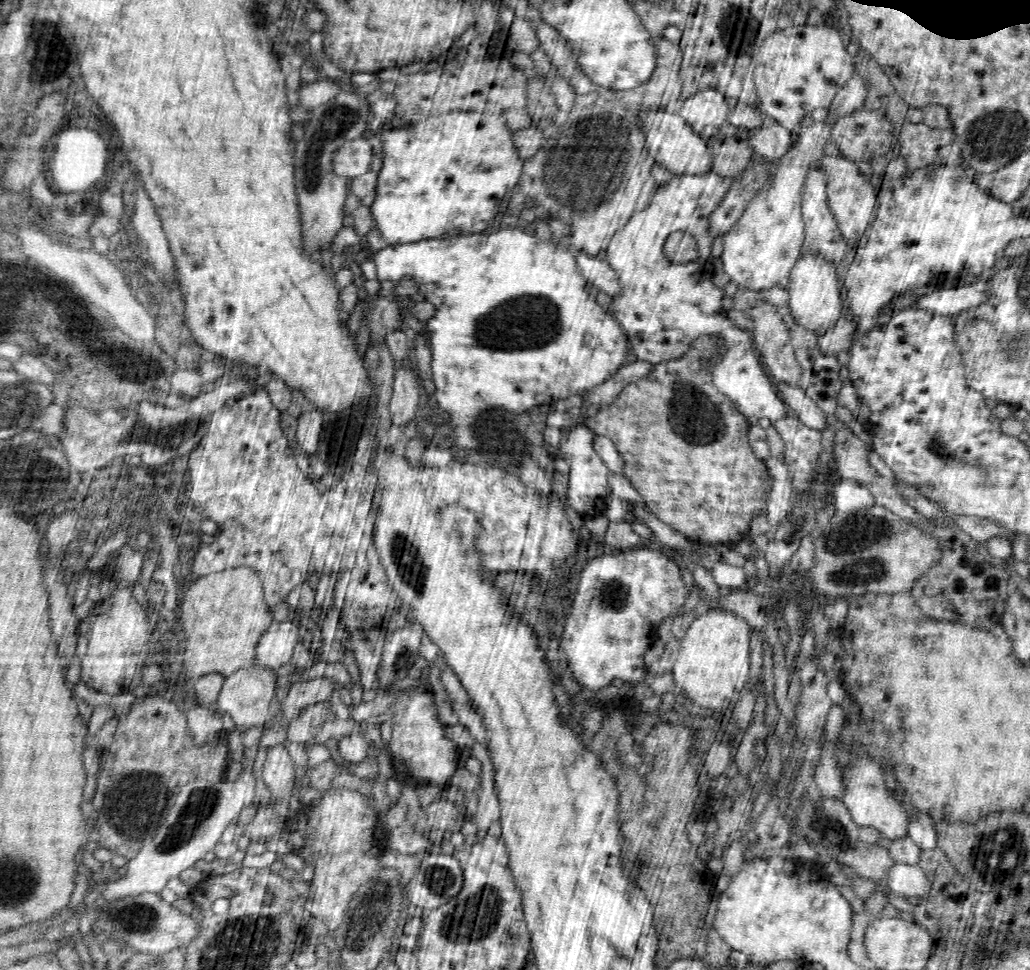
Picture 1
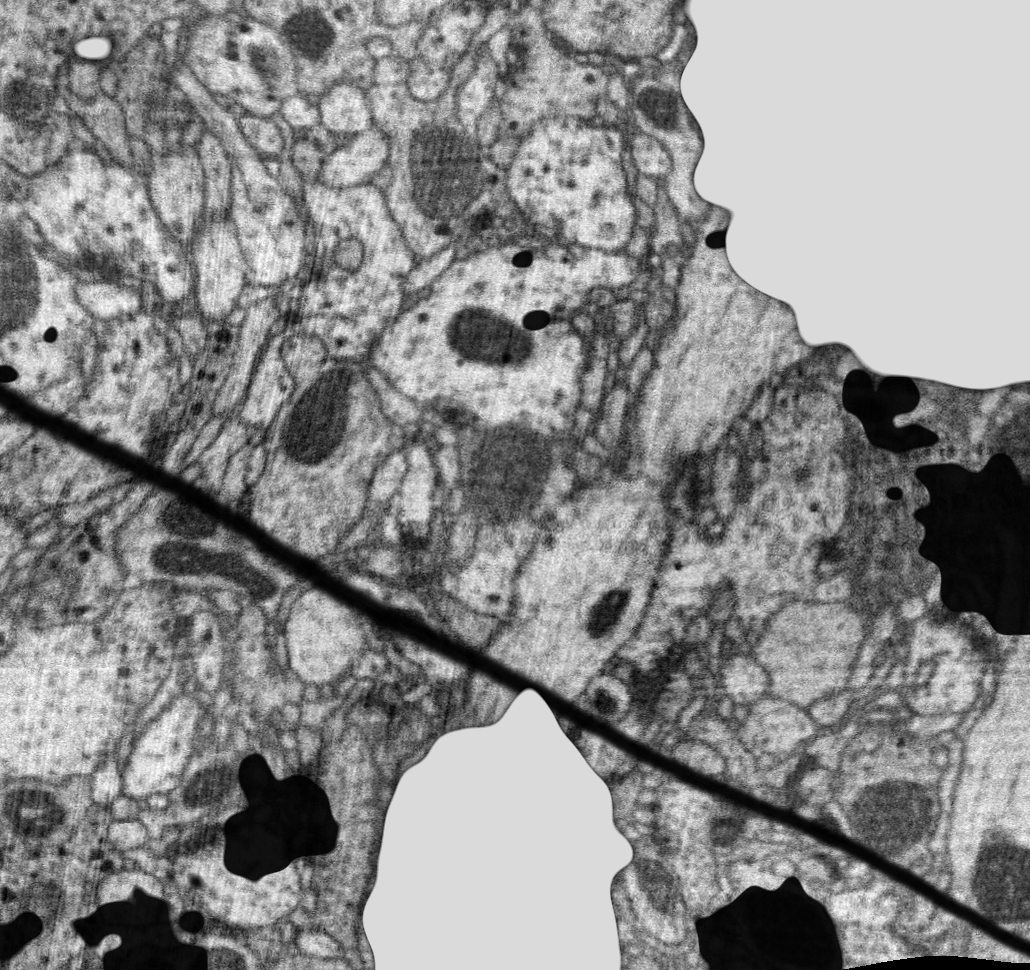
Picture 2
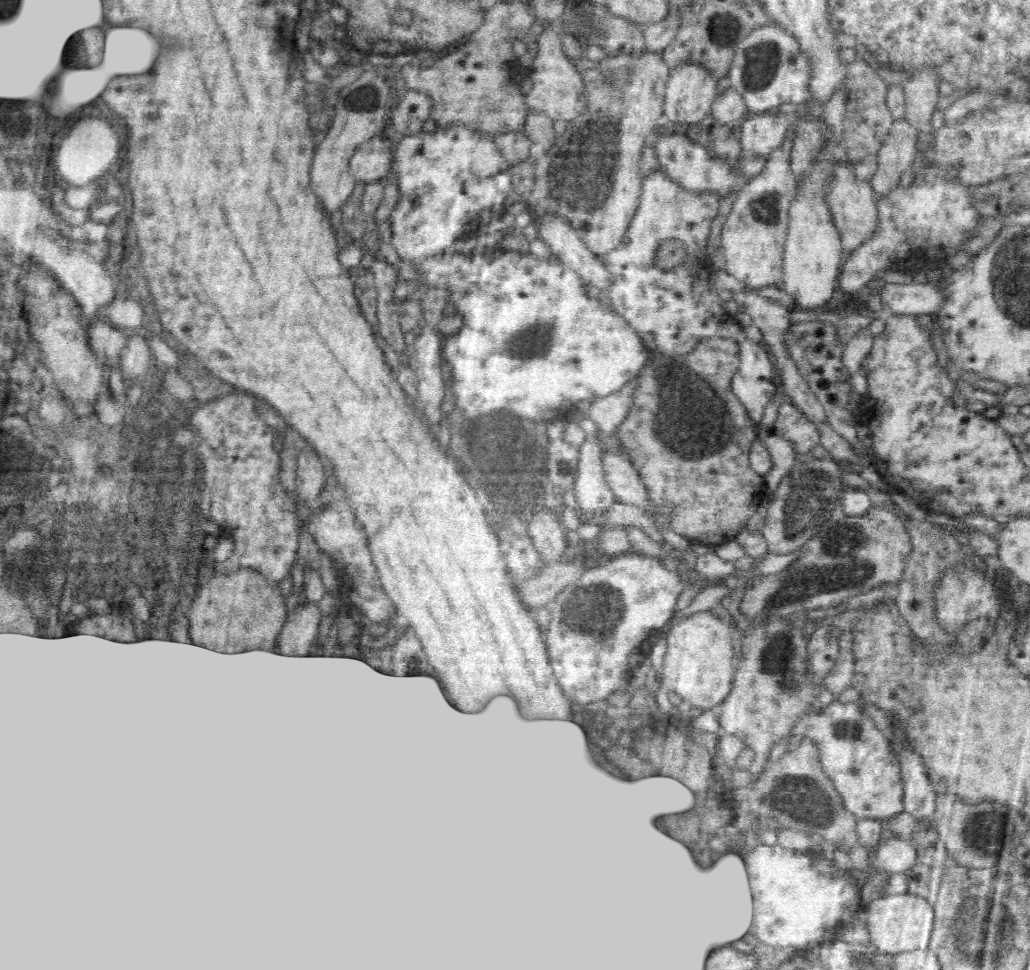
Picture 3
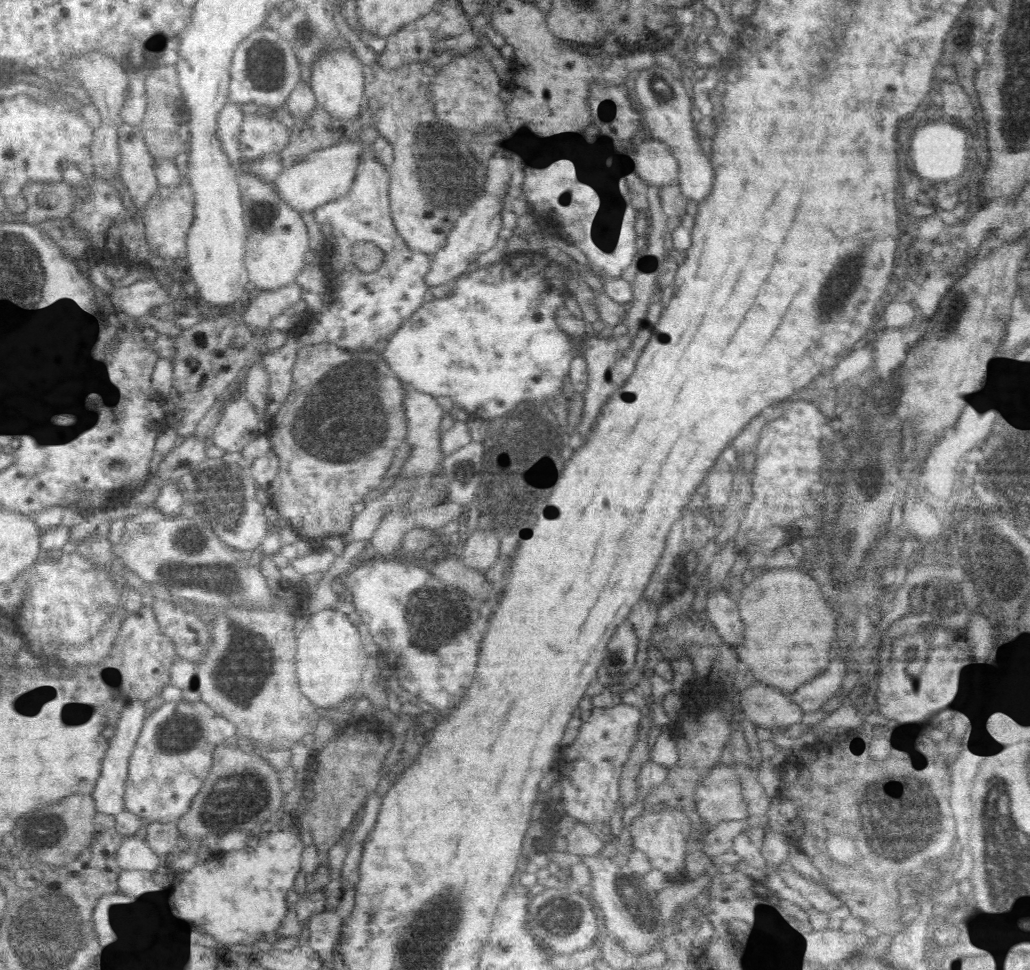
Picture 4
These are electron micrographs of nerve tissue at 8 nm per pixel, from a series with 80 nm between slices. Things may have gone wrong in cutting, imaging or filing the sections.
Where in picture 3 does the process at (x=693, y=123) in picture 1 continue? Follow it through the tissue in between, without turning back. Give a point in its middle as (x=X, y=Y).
(x=690, y=88)

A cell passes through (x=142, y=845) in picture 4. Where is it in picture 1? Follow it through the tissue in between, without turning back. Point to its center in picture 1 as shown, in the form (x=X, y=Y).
(x=908, y=880)

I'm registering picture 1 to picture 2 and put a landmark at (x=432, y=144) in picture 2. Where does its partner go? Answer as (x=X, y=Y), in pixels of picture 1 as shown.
(x=608, y=131)

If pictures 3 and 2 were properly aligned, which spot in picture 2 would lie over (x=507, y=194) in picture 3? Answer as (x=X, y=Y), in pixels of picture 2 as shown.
(x=516, y=197)

